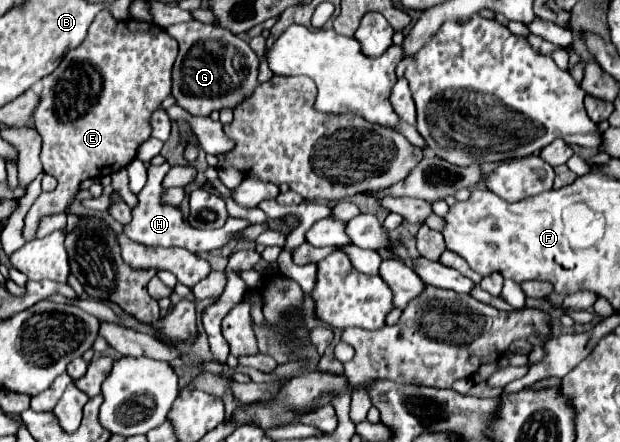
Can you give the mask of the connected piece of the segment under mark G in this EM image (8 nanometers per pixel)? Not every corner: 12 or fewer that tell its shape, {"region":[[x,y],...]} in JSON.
{"region":[[169,26],[173,96],[191,114],[237,106],[259,58],[227,28]]}

